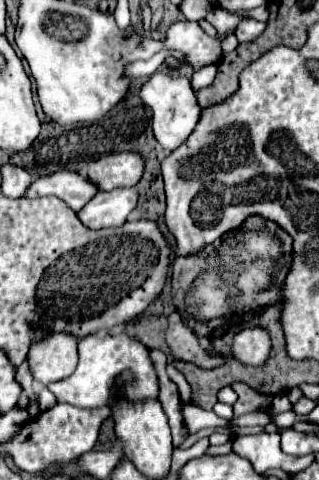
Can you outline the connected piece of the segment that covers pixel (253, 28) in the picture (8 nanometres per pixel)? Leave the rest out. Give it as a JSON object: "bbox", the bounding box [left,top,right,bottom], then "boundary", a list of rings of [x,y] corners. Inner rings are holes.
{"bbox":[236,19,264,41],"boundary":[[[246,19],[236,27],[236,39],[242,41],[254,41],[262,31],[264,31],[264,23],[262,21],[254,21],[254,19]]]}

